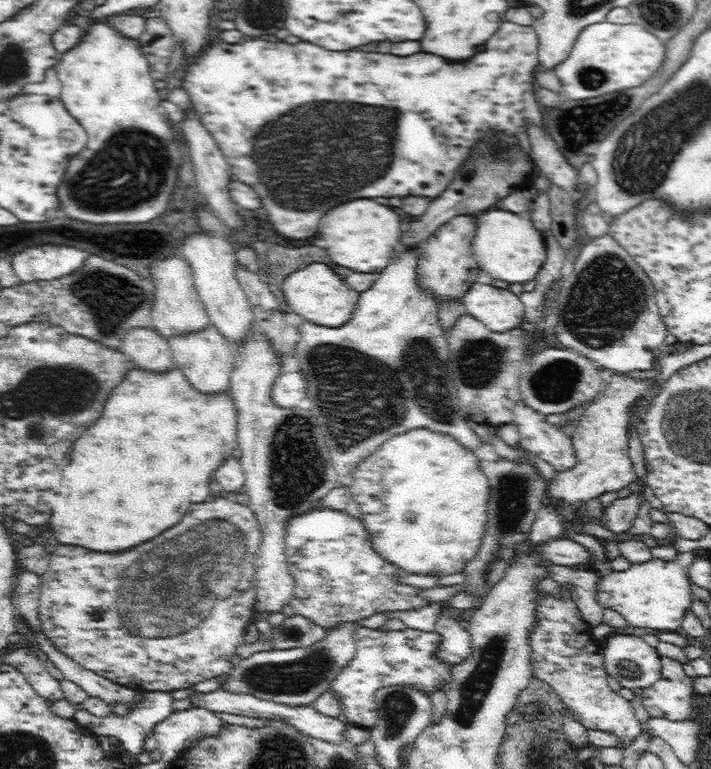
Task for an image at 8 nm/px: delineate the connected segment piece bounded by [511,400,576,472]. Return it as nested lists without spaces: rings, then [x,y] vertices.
[[[521,400],[513,409],[511,421],[520,433],[519,447],[550,462],[557,472],[576,464],[573,442],[566,434],[556,434],[556,426],[546,422],[545,414],[536,412]]]

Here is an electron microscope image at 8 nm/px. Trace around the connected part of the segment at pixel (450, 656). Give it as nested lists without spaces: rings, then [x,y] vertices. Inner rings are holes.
[[[446,609],[435,624],[435,631],[442,635],[443,641],[437,652],[437,656],[443,662],[455,665],[464,660],[473,651],[470,645],[469,632],[466,625],[459,623],[450,615],[450,609]]]

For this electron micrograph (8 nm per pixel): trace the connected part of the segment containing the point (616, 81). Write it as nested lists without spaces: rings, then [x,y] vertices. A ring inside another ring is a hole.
[[[600,21],[589,24],[579,34],[576,44],[571,48],[569,56],[553,70],[561,80],[564,96],[572,100],[584,100],[602,96],[606,92],[618,92],[648,82],[650,76],[655,76],[666,58],[666,47],[659,37],[654,36],[639,24],[612,24]]]

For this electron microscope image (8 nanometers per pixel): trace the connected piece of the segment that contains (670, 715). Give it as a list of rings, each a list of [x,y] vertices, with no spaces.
[[[663,657],[661,679],[643,690],[643,706],[651,718],[684,722],[692,714],[694,694],[693,679],[686,675],[682,663]]]

